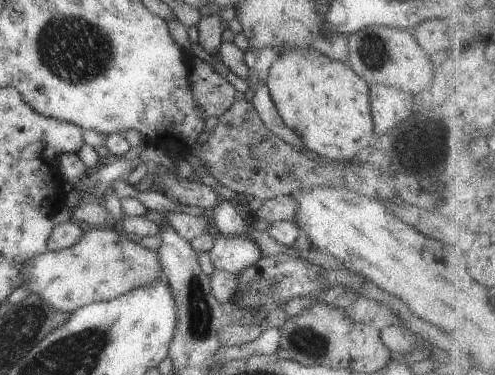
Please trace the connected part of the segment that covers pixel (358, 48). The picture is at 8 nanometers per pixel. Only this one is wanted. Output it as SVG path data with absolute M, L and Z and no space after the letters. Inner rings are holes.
M367 26L348 36L351 69L367 83L405 90L416 96L431 83L431 61L409 31L389 26Z

